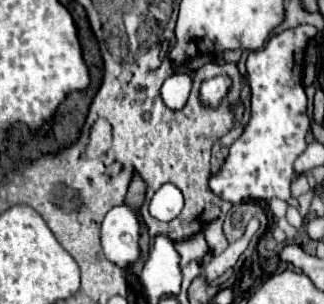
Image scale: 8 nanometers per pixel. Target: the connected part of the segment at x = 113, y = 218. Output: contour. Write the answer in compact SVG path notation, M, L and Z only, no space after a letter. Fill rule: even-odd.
M128 203L112 207L102 221L104 255L112 263L128 267L140 255L138 239L140 239L140 221L136 217L136 211Z

